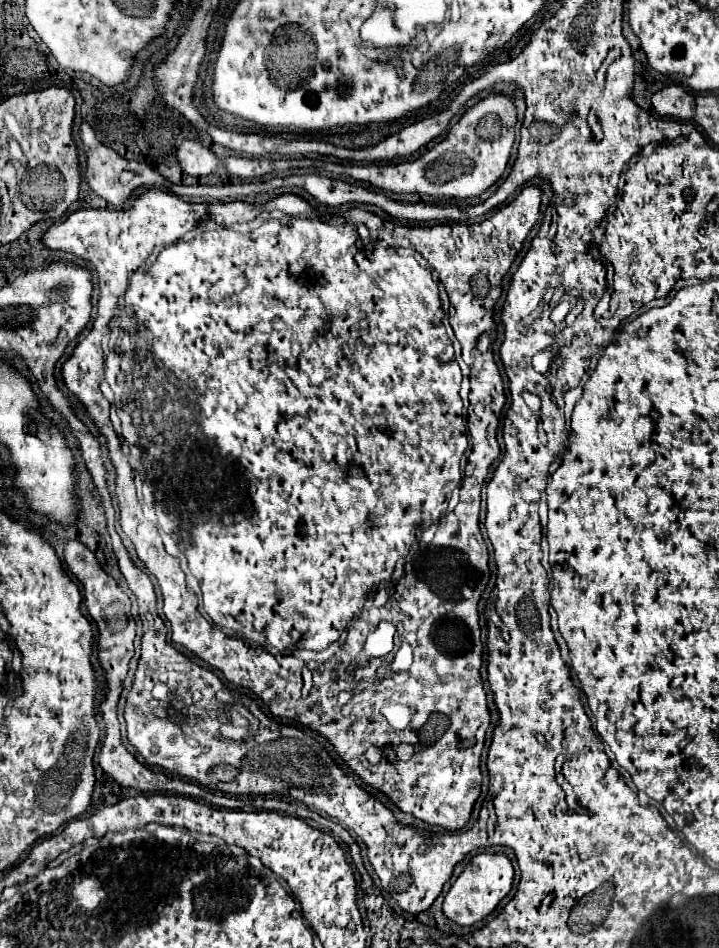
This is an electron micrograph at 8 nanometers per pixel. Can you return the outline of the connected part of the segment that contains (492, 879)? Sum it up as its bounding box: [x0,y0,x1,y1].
[442,853,514,927]

